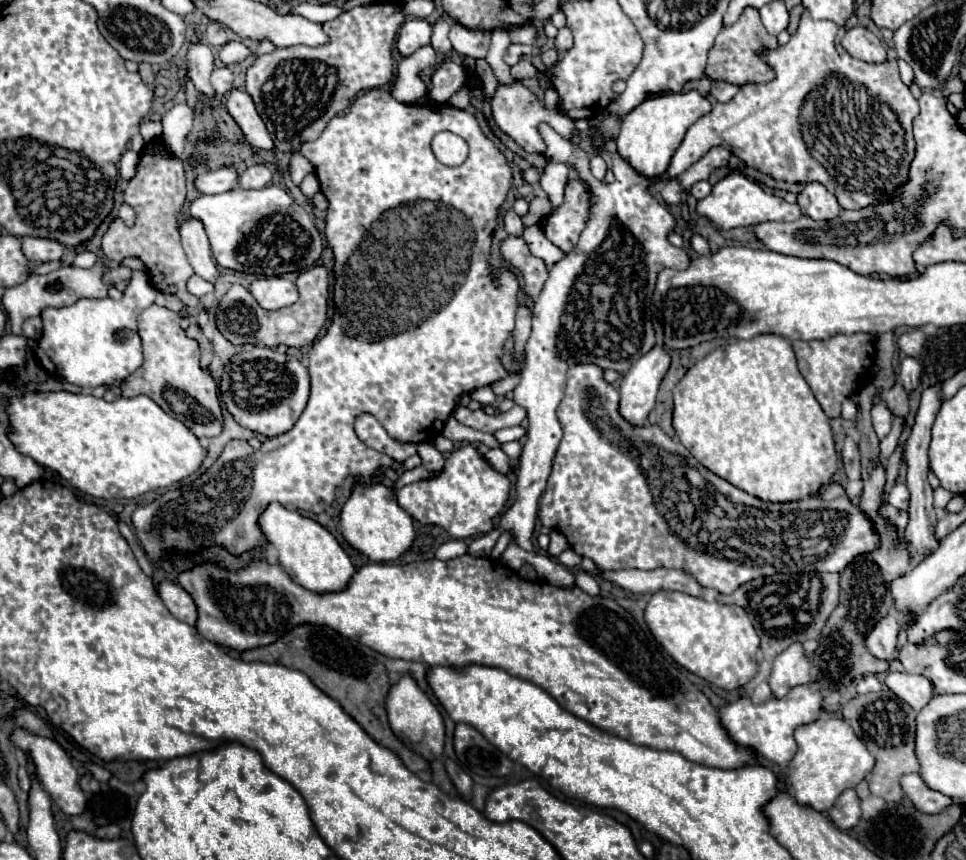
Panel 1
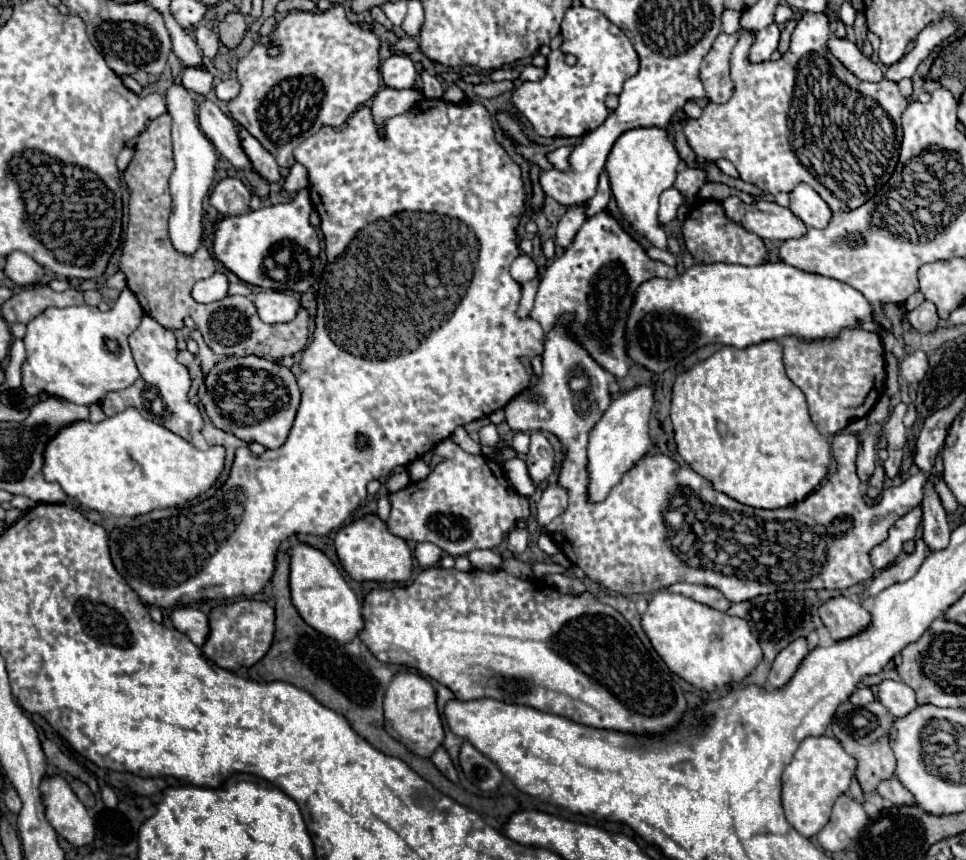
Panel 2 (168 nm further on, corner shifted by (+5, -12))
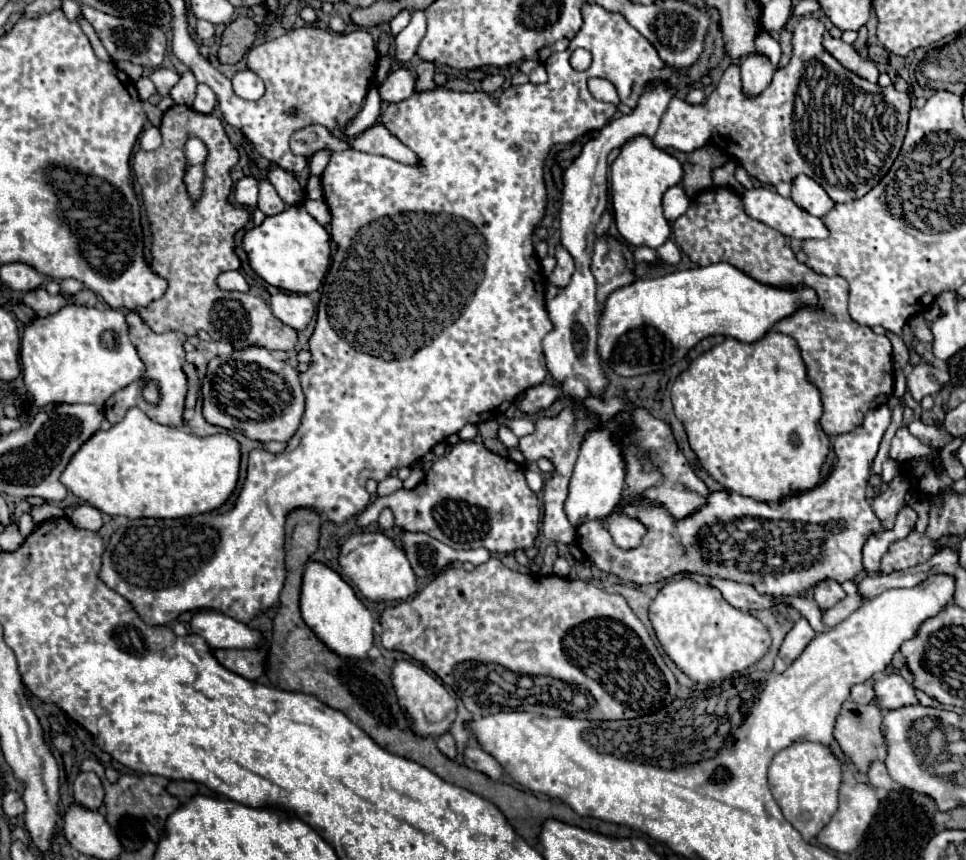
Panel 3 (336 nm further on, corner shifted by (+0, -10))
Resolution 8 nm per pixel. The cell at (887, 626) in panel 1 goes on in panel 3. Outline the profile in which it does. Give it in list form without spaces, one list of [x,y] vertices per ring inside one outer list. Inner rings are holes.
[[[824,580],[820,582],[816,588],[814,588],[814,600],[818,604],[818,608],[822,612],[830,610],[836,602],[840,602],[844,598],[844,590],[838,582],[832,582],[832,580]]]

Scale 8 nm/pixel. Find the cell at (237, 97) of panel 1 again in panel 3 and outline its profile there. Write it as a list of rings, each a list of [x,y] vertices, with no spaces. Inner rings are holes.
[[[270,164],[268,168],[268,180],[274,184],[278,196],[286,202],[286,204],[298,204],[302,198],[302,188],[298,184],[298,180],[294,178],[292,172],[282,170],[278,164]]]

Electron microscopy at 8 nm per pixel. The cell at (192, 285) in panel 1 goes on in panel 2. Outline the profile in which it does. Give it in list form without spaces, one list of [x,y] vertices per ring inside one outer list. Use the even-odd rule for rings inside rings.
[[[215,272],[211,278],[199,280],[193,286],[193,298],[197,302],[207,304],[207,302],[215,302],[215,300],[221,300],[223,296],[227,296],[227,290],[229,290],[227,276],[221,272]]]

